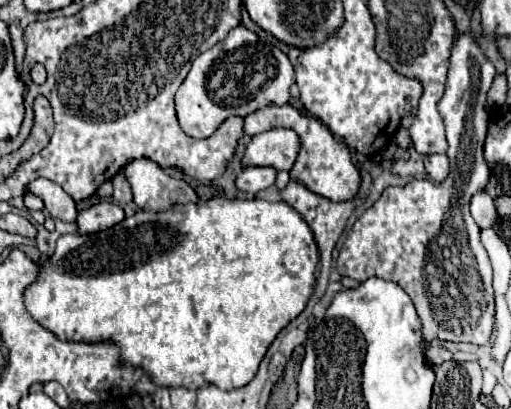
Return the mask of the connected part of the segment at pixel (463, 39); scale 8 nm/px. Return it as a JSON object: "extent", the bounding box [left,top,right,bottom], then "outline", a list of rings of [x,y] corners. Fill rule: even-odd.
{"extent":[337,33,495,345],"outline":[[[459,33],[451,49],[445,95],[437,105],[447,127],[447,141],[449,141],[447,157],[451,159],[449,177],[441,185],[435,185],[431,181],[409,181],[403,187],[387,187],[383,195],[357,219],[337,259],[337,269],[343,277],[351,277],[359,283],[367,281],[369,277],[381,277],[399,283],[417,309],[425,343],[439,339],[453,343],[487,345],[491,341],[495,323],[491,261],[479,237],[481,229],[469,213],[469,199],[473,193],[483,191],[491,177],[487,163],[483,161],[483,141],[489,121],[485,97],[493,83],[493,77],[495,77],[495,67],[485,57],[479,43],[469,33]]]}

